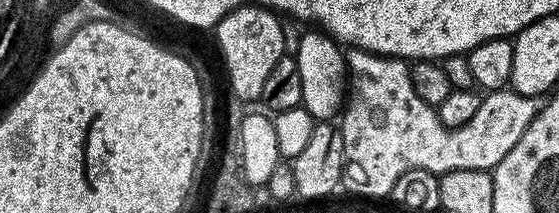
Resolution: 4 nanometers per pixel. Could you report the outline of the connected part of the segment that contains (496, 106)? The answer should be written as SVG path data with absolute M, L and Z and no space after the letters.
M348 48L346 52L348 66L348 86L346 103L338 120L338 127L344 143L344 180L360 196L391 197L394 182L406 174L406 170L430 170L443 174L450 170L495 170L498 162L518 146L518 138L526 134L530 122L539 114L542 104L535 96L523 96L511 90L489 92L481 99L478 114L466 122L466 126L447 128L442 126L438 114L414 90L410 82L409 61L395 56L379 56L373 52L364 52L361 48Z

